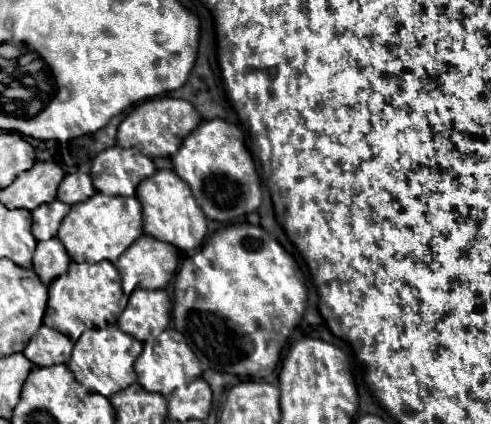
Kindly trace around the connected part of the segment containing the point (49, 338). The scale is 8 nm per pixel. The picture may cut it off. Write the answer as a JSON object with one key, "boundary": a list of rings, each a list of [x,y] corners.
{"boundary":[[[42,326],[32,336],[22,354],[36,366],[54,366],[54,364],[66,364],[70,360],[72,348],[74,342],[68,336],[48,326]]]}

